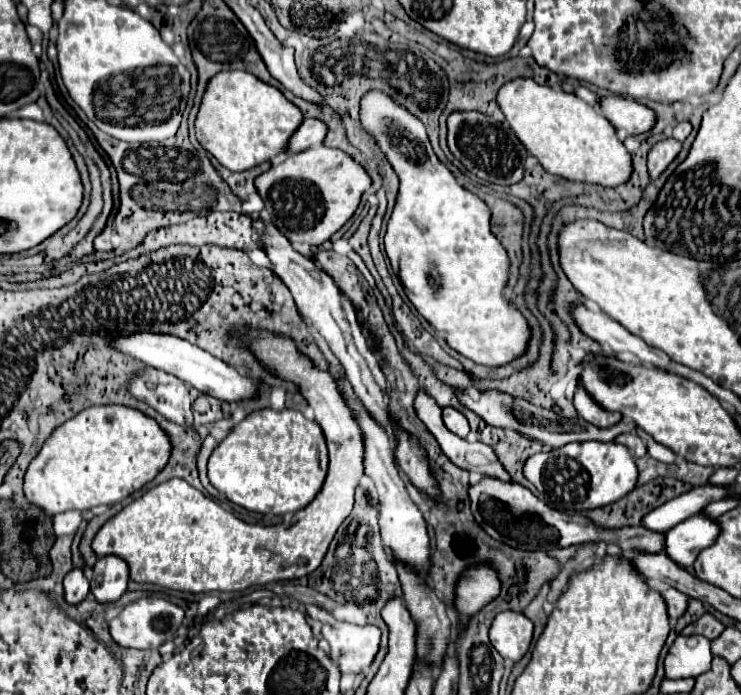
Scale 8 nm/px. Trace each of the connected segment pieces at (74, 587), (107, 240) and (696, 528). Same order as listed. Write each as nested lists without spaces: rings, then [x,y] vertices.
[[[73,568],[65,580],[63,580],[63,590],[65,590],[65,602],[67,604],[79,604],[89,596],[89,580],[83,576],[83,572],[79,568]]]
[[[109,220],[109,222],[107,222],[107,228],[103,230],[103,234],[95,238],[95,250],[101,250],[101,252],[111,252],[111,250],[113,250],[111,232],[113,232],[113,222]]]
[[[703,514],[691,516],[665,534],[665,552],[671,560],[675,560],[675,564],[687,568],[697,560],[699,552],[717,538],[717,534],[719,526],[713,518]]]

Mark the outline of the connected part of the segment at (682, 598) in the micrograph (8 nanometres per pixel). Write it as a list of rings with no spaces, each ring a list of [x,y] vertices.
[[[675,588],[665,590],[661,596],[663,596],[665,604],[667,604],[667,612],[669,612],[671,622],[675,622],[685,612],[685,608],[687,608],[687,596],[683,592],[675,590]]]

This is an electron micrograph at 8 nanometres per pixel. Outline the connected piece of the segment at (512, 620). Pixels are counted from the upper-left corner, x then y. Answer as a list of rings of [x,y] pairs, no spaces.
[[[499,612],[491,624],[489,638],[493,648],[513,662],[521,660],[531,646],[533,622],[523,612]]]

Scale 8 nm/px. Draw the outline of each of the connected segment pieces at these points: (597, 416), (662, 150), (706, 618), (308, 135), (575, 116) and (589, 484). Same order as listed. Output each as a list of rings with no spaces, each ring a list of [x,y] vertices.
[[[577,388],[573,404],[581,418],[585,418],[587,422],[591,422],[593,426],[599,426],[599,428],[609,428],[611,424],[617,424],[622,419],[620,412],[603,412],[603,408],[599,408],[599,404],[595,404],[595,400],[591,400],[591,396],[587,396],[585,388]]]
[[[667,138],[659,144],[655,144],[653,150],[647,156],[647,166],[649,166],[651,180],[659,178],[667,170],[667,166],[677,158],[679,152],[681,152],[681,144],[673,138]]]
[[[703,614],[697,622],[685,626],[683,628],[683,634],[701,634],[701,636],[705,636],[709,640],[715,640],[723,630],[725,630],[725,626],[715,616]]]
[[[235,70],[221,72],[209,82],[195,120],[195,134],[199,144],[211,152],[221,166],[229,168],[231,172],[245,172],[247,168],[271,162],[285,152],[303,152],[309,146],[323,144],[327,124],[315,118],[303,120],[303,112],[277,88],[261,82],[249,72]]]
[[[517,78],[499,90],[497,102],[515,136],[527,152],[539,160],[545,172],[565,180],[599,184],[607,188],[627,184],[633,172],[629,150],[617,138],[609,120],[597,114],[575,94],[541,86],[529,78]]]
[[[571,442],[551,452],[539,452],[525,462],[525,478],[539,490],[539,498],[551,508],[577,514],[597,506],[605,506],[627,496],[639,478],[635,458],[623,444],[615,442]]]

